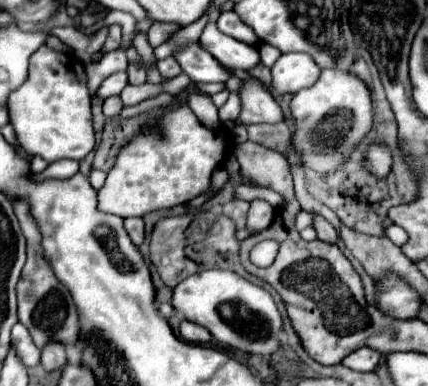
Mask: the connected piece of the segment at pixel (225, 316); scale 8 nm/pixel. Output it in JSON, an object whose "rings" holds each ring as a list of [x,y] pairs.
{"rings":[[[207,269],[181,281],[173,291],[173,307],[211,331],[211,335],[245,353],[273,355],[281,349],[279,335],[283,333],[283,319],[273,297],[259,285],[239,277],[229,269]]]}

